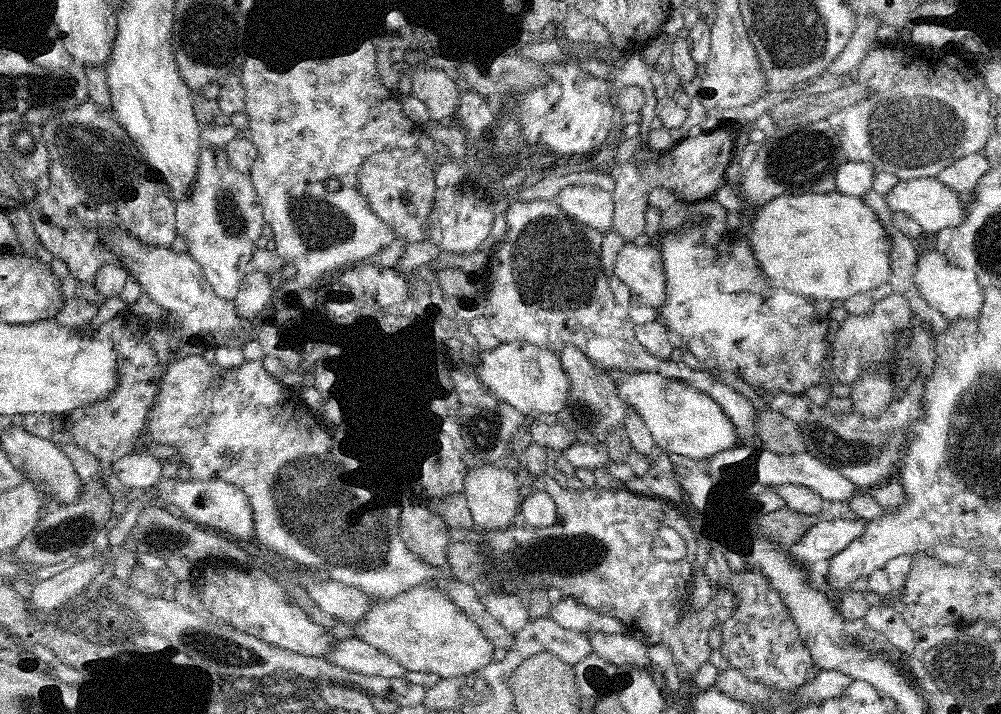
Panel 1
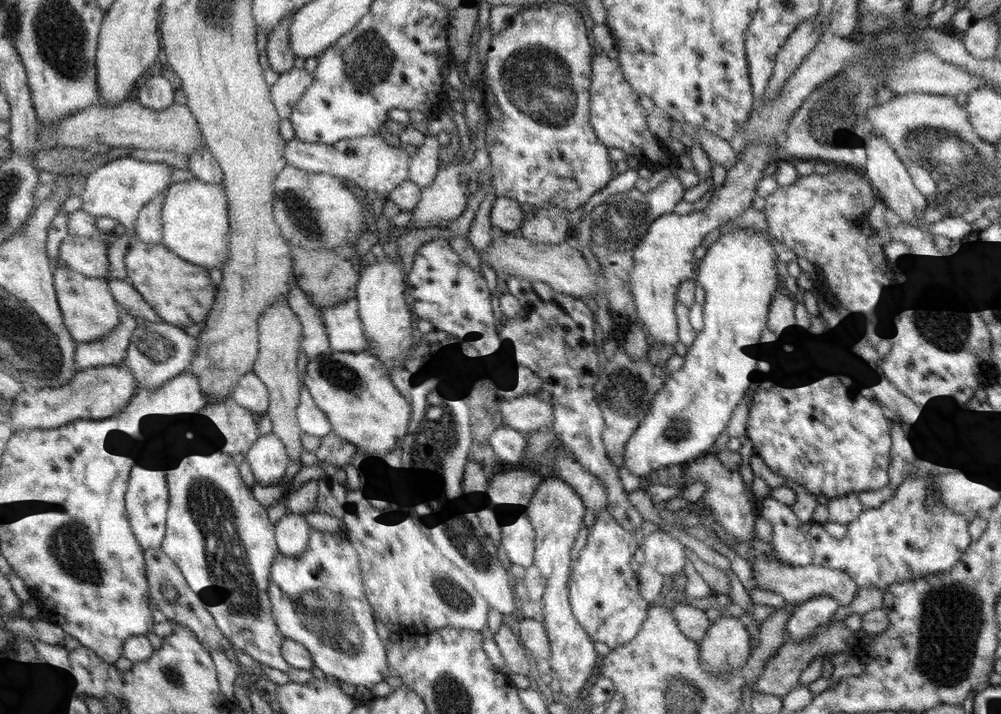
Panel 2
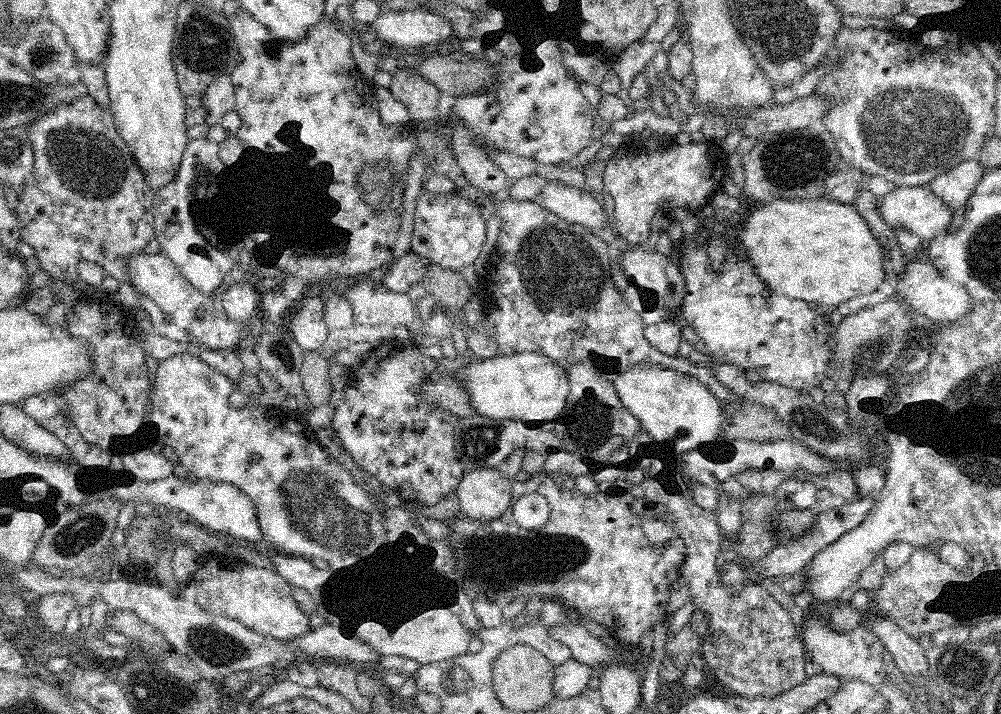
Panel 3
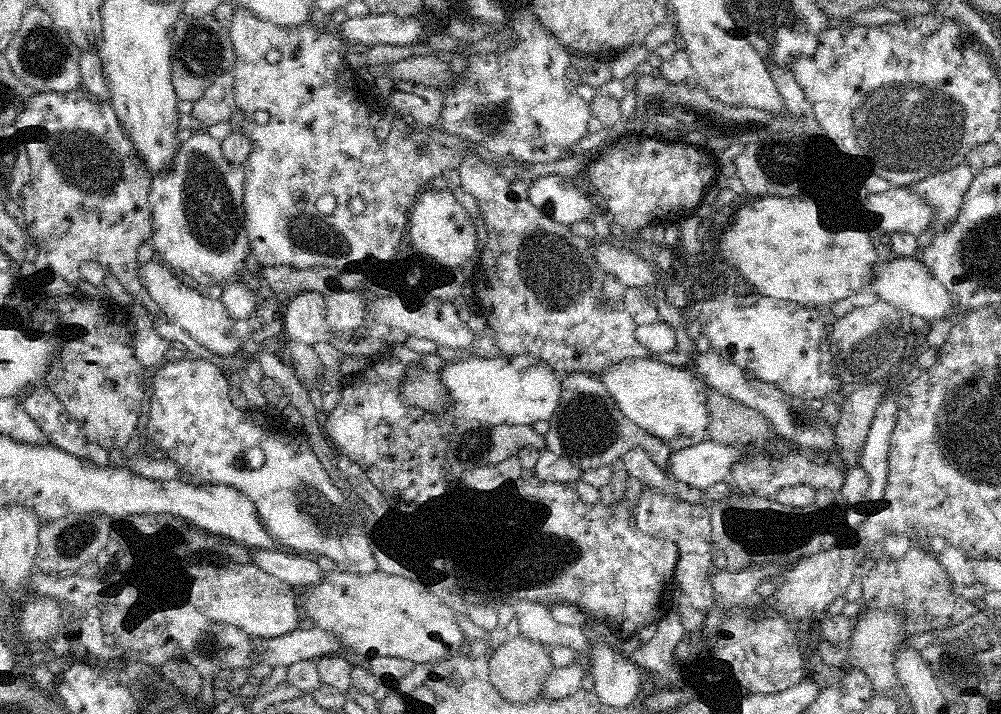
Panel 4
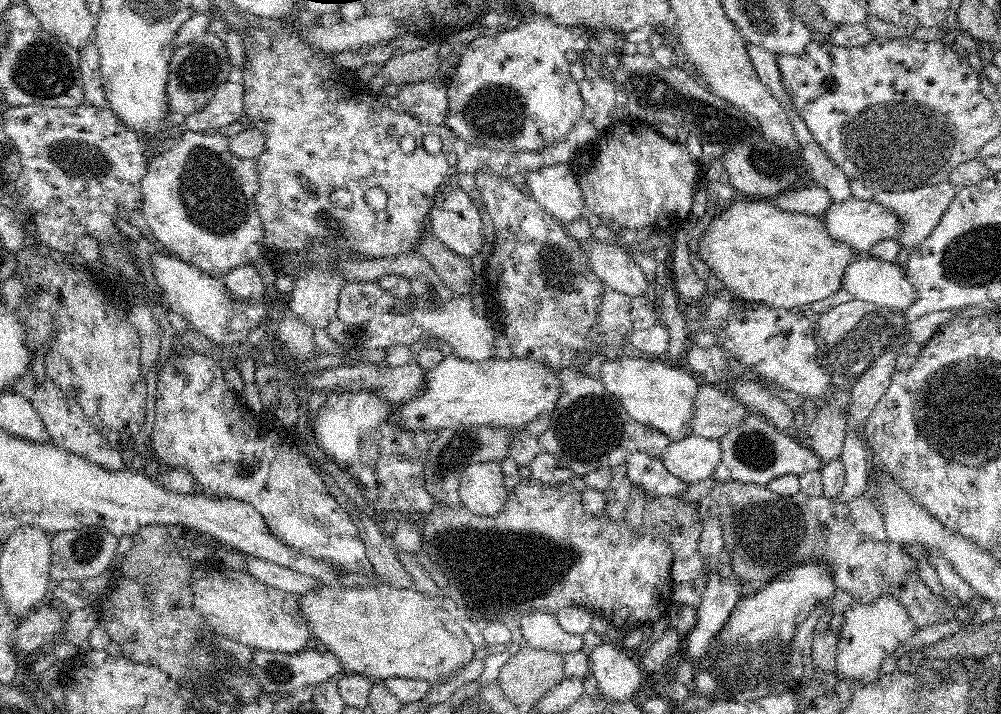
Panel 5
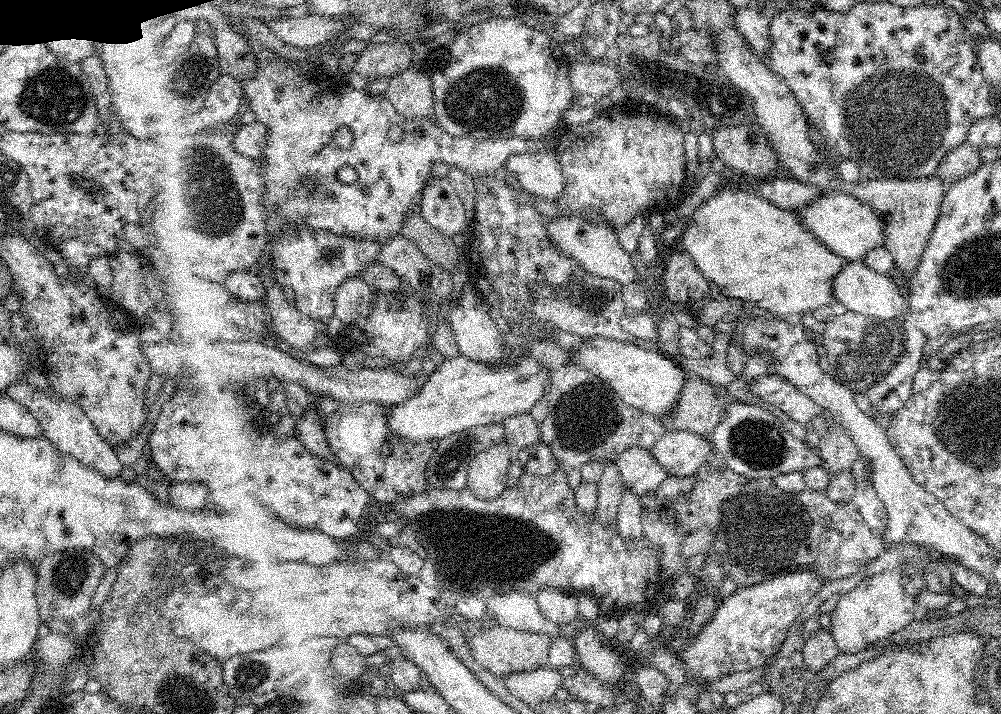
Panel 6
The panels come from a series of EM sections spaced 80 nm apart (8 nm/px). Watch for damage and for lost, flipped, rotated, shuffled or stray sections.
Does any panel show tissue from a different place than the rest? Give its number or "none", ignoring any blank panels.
2

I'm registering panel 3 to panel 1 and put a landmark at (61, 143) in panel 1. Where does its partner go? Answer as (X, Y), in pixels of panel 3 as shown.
(54, 146)

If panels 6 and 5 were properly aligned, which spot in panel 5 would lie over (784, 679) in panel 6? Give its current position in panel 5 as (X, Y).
(788, 689)

